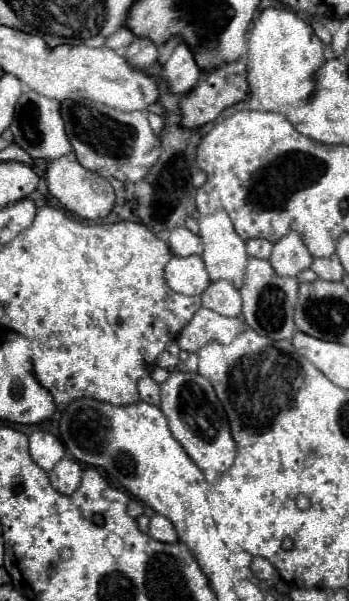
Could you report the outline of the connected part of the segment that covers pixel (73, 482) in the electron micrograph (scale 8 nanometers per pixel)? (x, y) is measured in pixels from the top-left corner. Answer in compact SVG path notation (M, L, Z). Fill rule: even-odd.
M63 458L49 472L51 486L55 490L59 490L61 494L73 494L81 484L81 472L83 472L83 468L81 468L81 464L77 460Z

